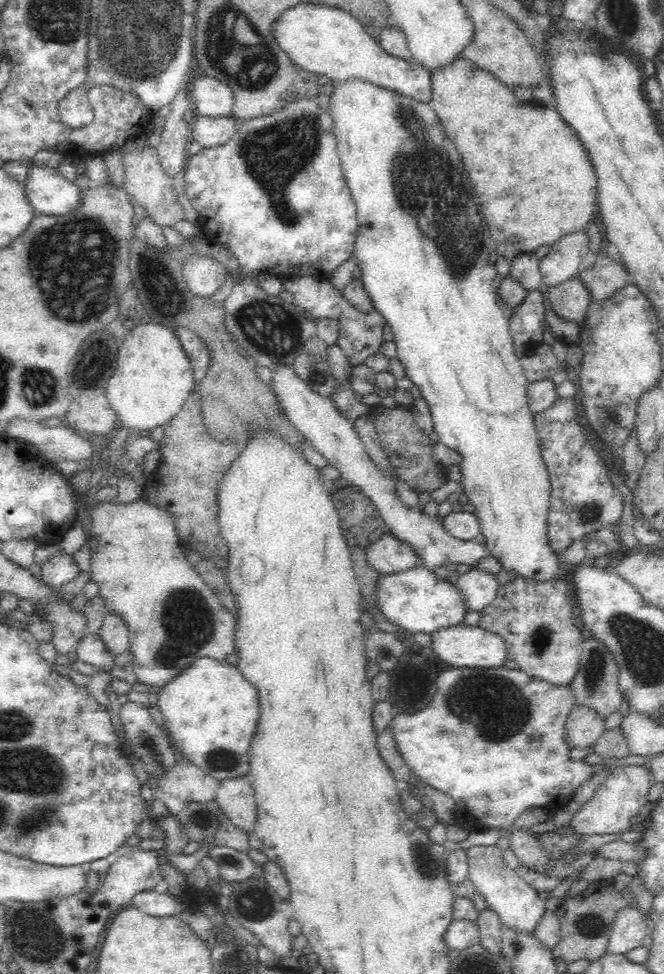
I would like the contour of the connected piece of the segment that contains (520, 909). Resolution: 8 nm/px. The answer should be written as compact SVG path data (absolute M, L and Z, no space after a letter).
M474 845L467 849L469 860L468 879L474 882L476 891L485 899L486 906L498 911L502 924L522 934L534 934L538 922L541 922L546 904L537 890L522 880L514 869L507 867L504 861L502 849L494 845Z

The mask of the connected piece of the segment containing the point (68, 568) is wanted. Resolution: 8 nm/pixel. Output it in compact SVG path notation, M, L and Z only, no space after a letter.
M64 550L54 552L44 564L41 565L41 578L52 587L60 587L74 580L80 572L78 561L72 554L66 554Z

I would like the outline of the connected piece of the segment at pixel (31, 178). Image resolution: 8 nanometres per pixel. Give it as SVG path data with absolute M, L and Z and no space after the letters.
M30 163L24 183L36 215L60 216L82 206L82 190L47 166Z

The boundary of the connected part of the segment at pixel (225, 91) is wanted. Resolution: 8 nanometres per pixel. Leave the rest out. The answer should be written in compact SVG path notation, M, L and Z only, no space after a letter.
M197 73L191 86L192 108L196 115L219 117L231 115L233 94L226 83Z

